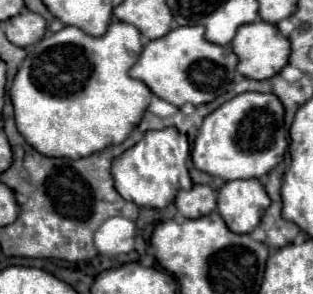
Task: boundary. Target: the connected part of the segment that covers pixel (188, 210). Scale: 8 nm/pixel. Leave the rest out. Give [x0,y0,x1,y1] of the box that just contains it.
[175,184,217,218]

